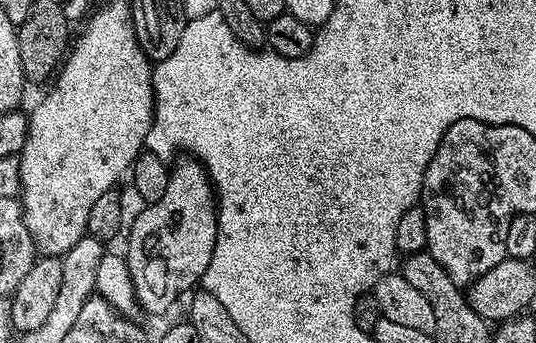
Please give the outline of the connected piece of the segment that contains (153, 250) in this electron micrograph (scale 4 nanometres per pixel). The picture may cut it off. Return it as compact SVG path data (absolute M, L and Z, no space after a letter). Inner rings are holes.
M196 159L182 160L185 161L169 173L167 194L159 202L146 204L143 214L127 228L129 249L124 249L123 255L131 270L138 301L146 313L165 312L185 291L188 293L207 270L215 250L217 198L213 182Z

